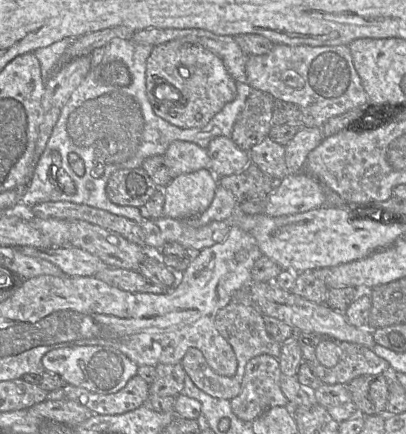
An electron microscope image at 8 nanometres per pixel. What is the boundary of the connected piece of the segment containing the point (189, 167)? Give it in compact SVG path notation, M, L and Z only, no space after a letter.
M172 142L163 157L173 179L181 174L210 167L207 150L190 142Z

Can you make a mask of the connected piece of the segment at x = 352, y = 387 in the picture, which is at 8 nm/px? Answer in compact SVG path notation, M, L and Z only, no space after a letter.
M385 375L360 376L347 386L359 415L386 415L388 385Z

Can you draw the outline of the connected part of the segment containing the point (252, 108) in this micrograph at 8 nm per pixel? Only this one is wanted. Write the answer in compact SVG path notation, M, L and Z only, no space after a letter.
M252 89L230 136L238 148L249 152L268 136L272 128L274 102L270 94Z

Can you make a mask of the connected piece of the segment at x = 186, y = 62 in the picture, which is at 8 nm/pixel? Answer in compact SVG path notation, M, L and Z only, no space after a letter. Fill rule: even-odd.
M185 37L153 47L146 62L146 95L155 115L176 127L189 129L206 126L226 104L236 98L237 89L235 80L228 74L221 59L191 38ZM170 85L178 90L181 98L171 91L165 93Z

